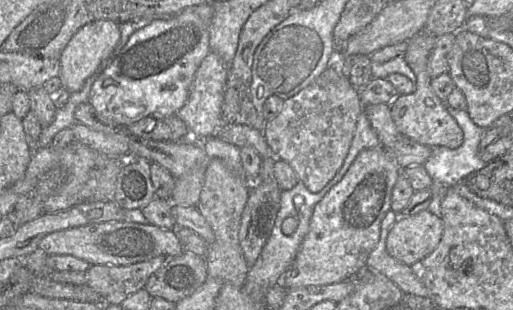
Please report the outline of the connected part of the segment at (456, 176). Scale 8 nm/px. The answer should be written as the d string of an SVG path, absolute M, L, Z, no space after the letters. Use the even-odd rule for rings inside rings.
M447 104L445 107L461 128L463 141L455 149L444 146L431 148L423 166L435 185L452 187L487 164L478 156L479 142L485 129L478 127L466 110L457 110Z

